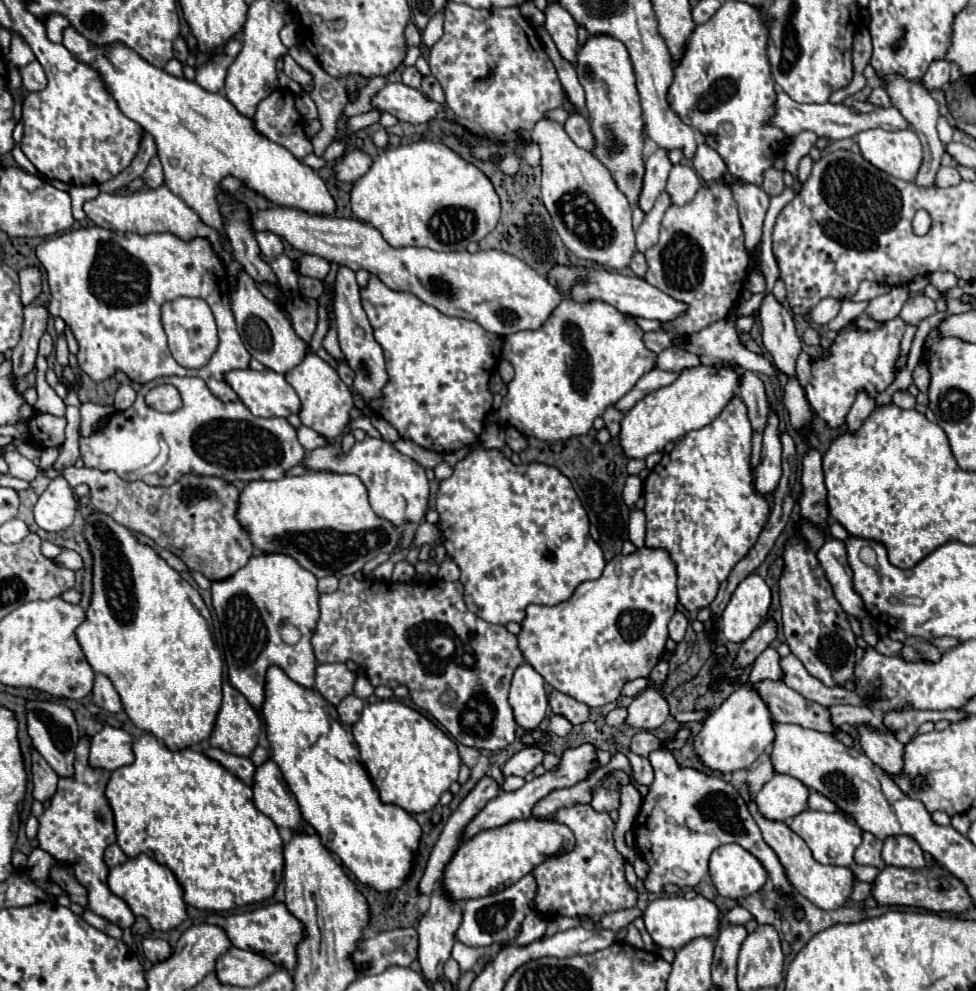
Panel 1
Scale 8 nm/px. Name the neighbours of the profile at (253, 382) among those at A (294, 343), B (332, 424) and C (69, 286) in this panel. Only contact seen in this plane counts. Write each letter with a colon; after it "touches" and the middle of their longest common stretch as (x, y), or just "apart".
A: touches (274, 370)
B: touches (294, 391)
C: touches (228, 383)

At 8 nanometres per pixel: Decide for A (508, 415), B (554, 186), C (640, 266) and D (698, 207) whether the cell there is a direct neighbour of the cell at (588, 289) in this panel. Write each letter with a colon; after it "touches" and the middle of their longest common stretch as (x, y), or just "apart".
A: touches (598, 299)
B: touches (613, 270)
C: touches (636, 275)
D: touches (671, 296)

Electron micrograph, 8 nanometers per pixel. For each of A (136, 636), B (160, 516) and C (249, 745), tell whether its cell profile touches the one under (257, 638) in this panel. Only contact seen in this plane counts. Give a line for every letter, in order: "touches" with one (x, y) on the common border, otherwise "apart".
A: touches (222, 655)
B: touches (235, 571)
C: touches (242, 695)

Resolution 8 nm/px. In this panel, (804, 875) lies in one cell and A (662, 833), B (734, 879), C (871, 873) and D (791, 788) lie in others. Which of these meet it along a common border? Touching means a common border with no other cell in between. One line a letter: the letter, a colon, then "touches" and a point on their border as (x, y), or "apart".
A: touches (770, 847)
B: apart
C: touches (853, 872)
D: touches (764, 816)

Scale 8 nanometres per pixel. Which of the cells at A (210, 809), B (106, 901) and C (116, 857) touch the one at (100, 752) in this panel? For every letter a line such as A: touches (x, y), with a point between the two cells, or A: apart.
A: touches (131, 761)
B: touches (88, 759)
C: apart

